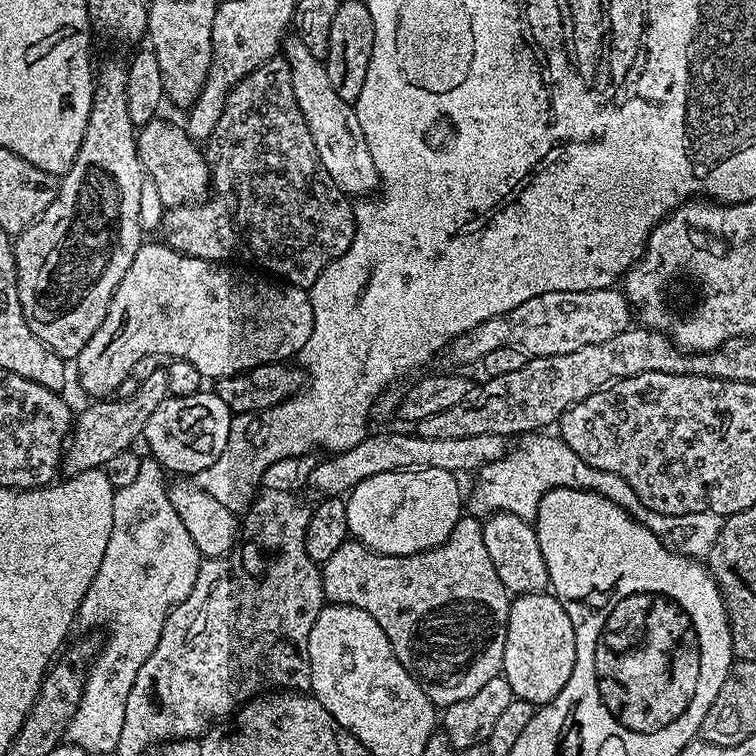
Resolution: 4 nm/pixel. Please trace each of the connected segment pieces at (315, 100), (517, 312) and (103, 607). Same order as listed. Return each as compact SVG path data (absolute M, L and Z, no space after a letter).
M295 34L284 37L282 59L290 66L290 78L294 81L294 98L298 98L298 110L302 110L306 126L310 126L314 146L318 146L318 158L322 158L326 174L334 178L334 186L341 188L349 198L357 194L375 193L380 187L380 175L374 166L370 146L366 146L364 128L358 126L355 107L338 98L338 93L330 82L330 74L326 74L323 59L310 54L306 42L302 42L302 38Z
M619 287L549 290L546 294L526 298L526 302L516 304L514 310L493 314L489 320L477 322L451 345L452 356L464 364L471 360L480 362L490 350L498 350L501 346L522 350L529 358L570 354L582 350L582 346L594 346L614 338L614 334L622 334L633 320L633 305Z
M144 458L140 461L138 478L134 478L130 486L116 489L114 526L110 530L110 542L106 542L102 566L98 574L94 574L94 582L90 590L86 590L86 598L82 598L80 603L79 627L104 628L108 635L104 644L102 640L102 647L89 663L88 677L84 683L82 698L78 702L78 710L74 710L74 718L70 718L70 726L66 726L64 731L64 740L67 743L76 744L89 754L115 753L122 722L126 722L126 698L130 698L130 686L134 686L134 678L138 678L138 670L142 670L146 658L154 654L154 646L158 646L158 638L162 638L162 626L166 618L179 604L186 602L198 578L201 554L194 546L190 534L186 534L186 526L182 526L178 514L172 511L168 484L163 475L165 473L155 460Z

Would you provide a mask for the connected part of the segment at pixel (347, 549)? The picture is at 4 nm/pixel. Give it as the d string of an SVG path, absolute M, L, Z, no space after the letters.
M461 515L460 520L454 526L450 538L445 544L439 544L437 548L431 548L418 554L406 554L405 556L387 556L378 554L370 550L366 545L359 544L357 540L349 539L342 546L338 546L338 551L325 562L322 566L320 577L324 587L324 599L328 604L349 604L358 610L366 610L378 626L382 626L382 634L390 642L398 662L410 675L420 681L424 693L432 699L432 703L441 709L448 708L454 702L462 702L462 698L471 698L471 696L485 684L490 682L490 678L501 675L504 667L504 651L506 650L506 626L508 625L508 615L512 600L506 586L502 586L502 578L498 578L498 570L494 570L494 561L490 559L490 554L486 551L486 538L484 537L484 525L475 515Z

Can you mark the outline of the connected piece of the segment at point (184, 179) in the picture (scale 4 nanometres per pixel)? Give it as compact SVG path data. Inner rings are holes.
M163 118L154 119L139 129L136 149L146 175L158 186L165 209L200 202L209 195L208 162L201 145L189 136L187 127L179 128Z

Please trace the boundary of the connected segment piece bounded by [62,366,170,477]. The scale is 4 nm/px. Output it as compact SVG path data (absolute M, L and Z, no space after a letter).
M161 366L158 370L154 370L154 374L150 374L150 378L140 381L134 398L126 398L118 400L115 398L104 398L99 402L92 402L89 408L84 408L75 413L72 421L72 431L70 439L67 441L66 447L62 453L62 472L65 477L77 476L91 468L103 468L106 462L110 462L110 458L116 457L118 454L129 451L133 447L135 440L139 441L144 435L144 427L146 422L150 422L154 410L158 410L158 406L162 406L162 402L167 400L170 385L166 382L166 367Z

